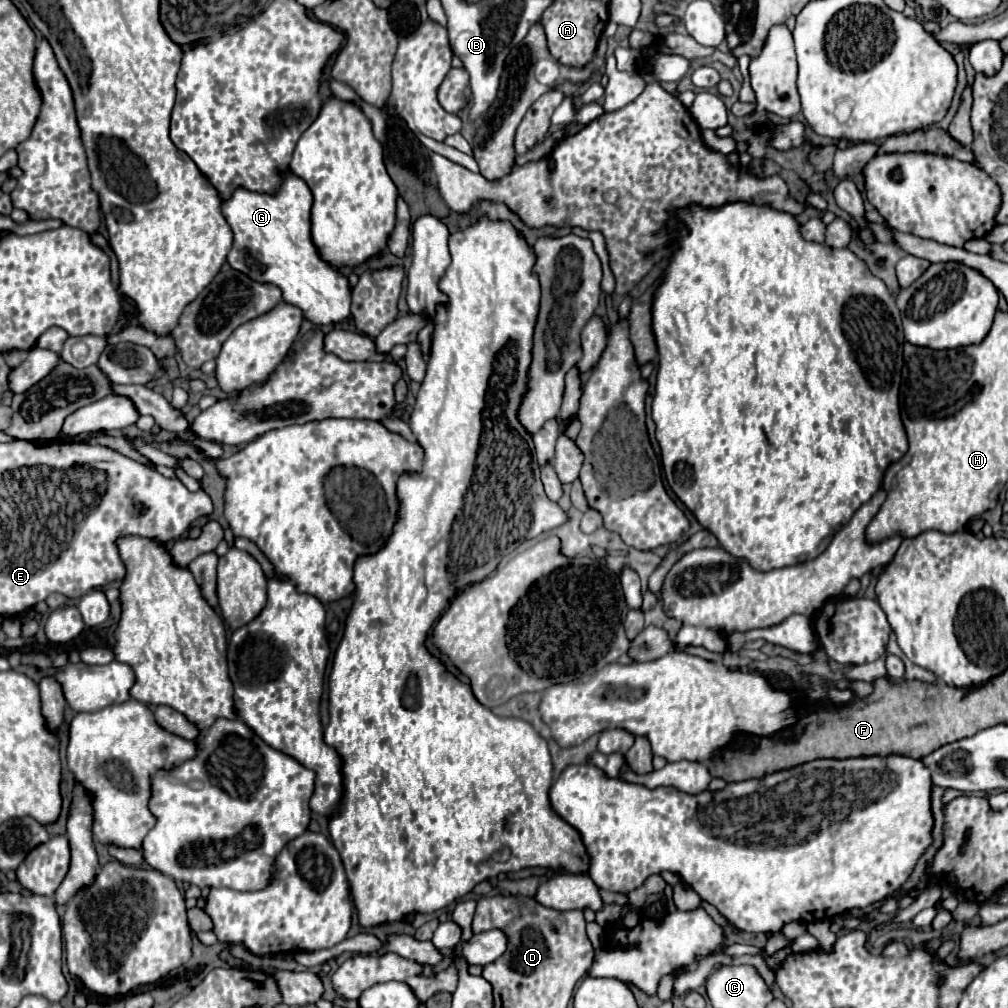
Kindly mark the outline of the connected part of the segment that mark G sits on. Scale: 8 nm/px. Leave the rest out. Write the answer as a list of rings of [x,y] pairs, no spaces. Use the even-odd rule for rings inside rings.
[[[291,170],[285,172],[275,194],[237,188],[231,198],[221,202],[221,212],[233,230],[233,248],[227,262],[257,282],[271,282],[283,290],[283,300],[303,310],[313,324],[337,324],[351,314],[351,290],[347,278],[319,258],[311,242],[311,204],[309,186]]]

